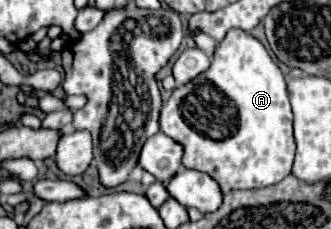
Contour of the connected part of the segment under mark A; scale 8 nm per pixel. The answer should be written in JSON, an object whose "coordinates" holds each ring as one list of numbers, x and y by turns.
{"coordinates":[[230,30,218,44,204,76,176,86,160,112,160,128,184,144,182,164,210,174,224,194,284,180,296,152,284,74,258,40,240,30]]}

